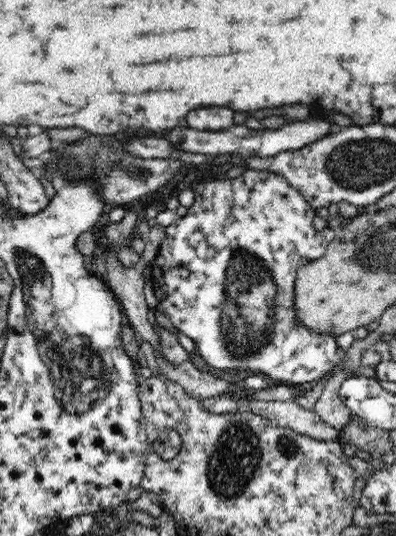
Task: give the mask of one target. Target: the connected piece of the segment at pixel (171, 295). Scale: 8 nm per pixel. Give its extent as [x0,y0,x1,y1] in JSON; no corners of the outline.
[150,168,347,386]

